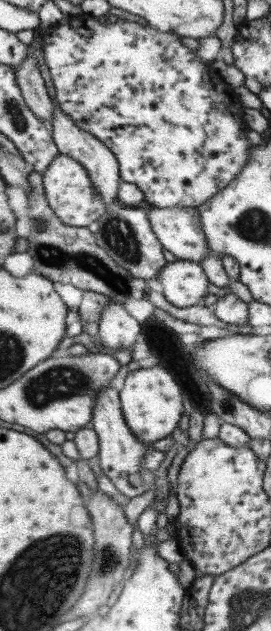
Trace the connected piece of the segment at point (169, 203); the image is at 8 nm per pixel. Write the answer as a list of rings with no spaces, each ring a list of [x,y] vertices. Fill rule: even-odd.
[[[73,19],[73,29],[69,25],[59,25],[57,29],[53,26],[53,31],[49,35],[44,33],[42,49],[56,89],[55,99],[57,99],[59,107],[77,123],[81,131],[91,133],[93,137],[102,141],[103,145],[107,145],[117,158],[119,173],[123,181],[137,185],[150,205],[161,207],[161,209],[165,209],[165,207],[201,207],[219,189],[225,189],[241,173],[243,165],[247,165],[247,161],[251,159],[253,147],[247,138],[248,126],[244,118],[245,107],[236,99],[235,91],[214,74],[211,64],[201,61],[201,58],[193,50],[181,42],[180,36],[176,33],[159,31],[159,29],[128,20],[119,20],[116,23],[109,22],[109,24],[103,25],[99,23],[99,25],[93,25],[93,29],[89,29],[89,27],[85,27],[83,19]]]

